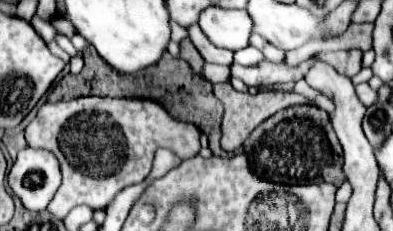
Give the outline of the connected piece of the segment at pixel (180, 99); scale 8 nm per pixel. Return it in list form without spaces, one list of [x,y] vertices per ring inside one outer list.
[[[87,46],[83,50],[83,60],[85,66],[81,70],[81,74],[73,76],[67,74],[63,76],[57,86],[51,90],[47,100],[71,100],[77,96],[135,96],[135,98],[153,98],[157,102],[161,102],[167,112],[183,122],[193,122],[207,138],[209,138],[209,148],[215,156],[225,156],[225,152],[219,146],[219,138],[221,138],[221,102],[211,94],[211,82],[193,76],[187,62],[183,58],[173,58],[171,54],[163,56],[163,62],[141,70],[139,74],[119,74],[115,68],[109,68],[107,62],[103,62],[103,58],[97,54],[97,50],[93,46]]]

